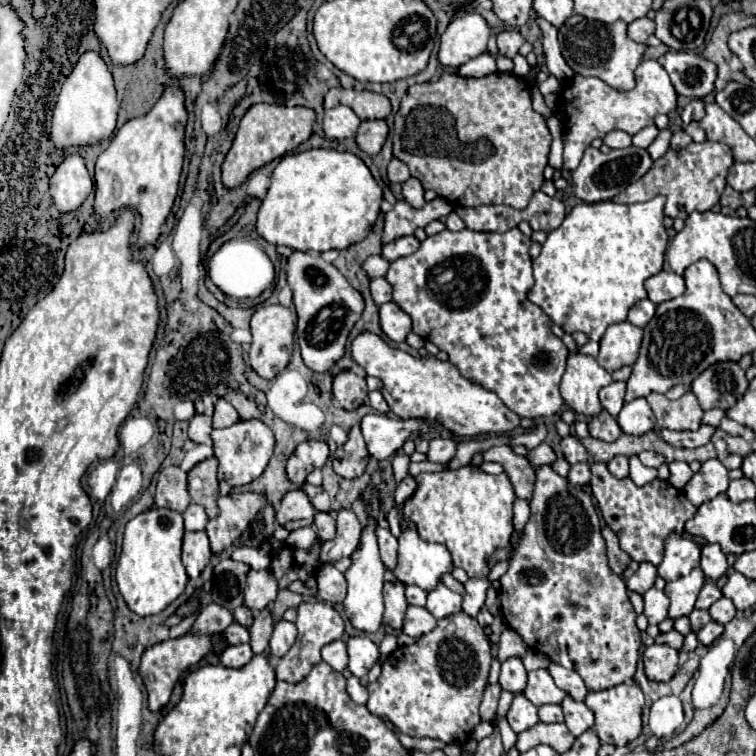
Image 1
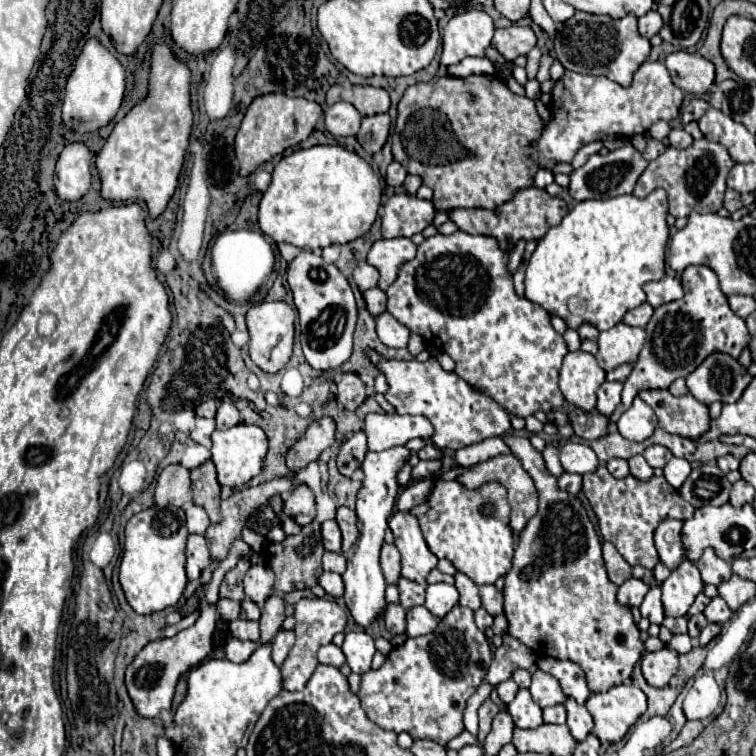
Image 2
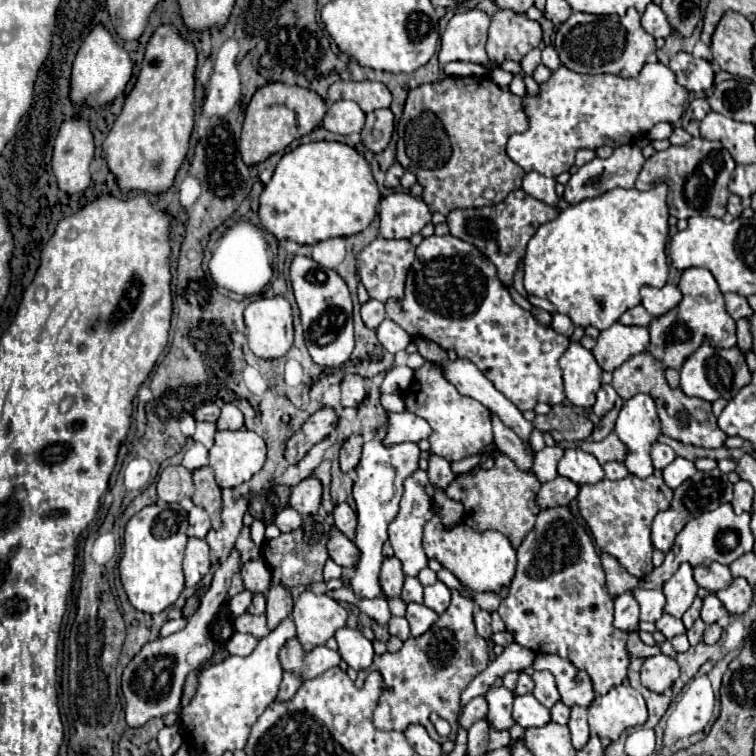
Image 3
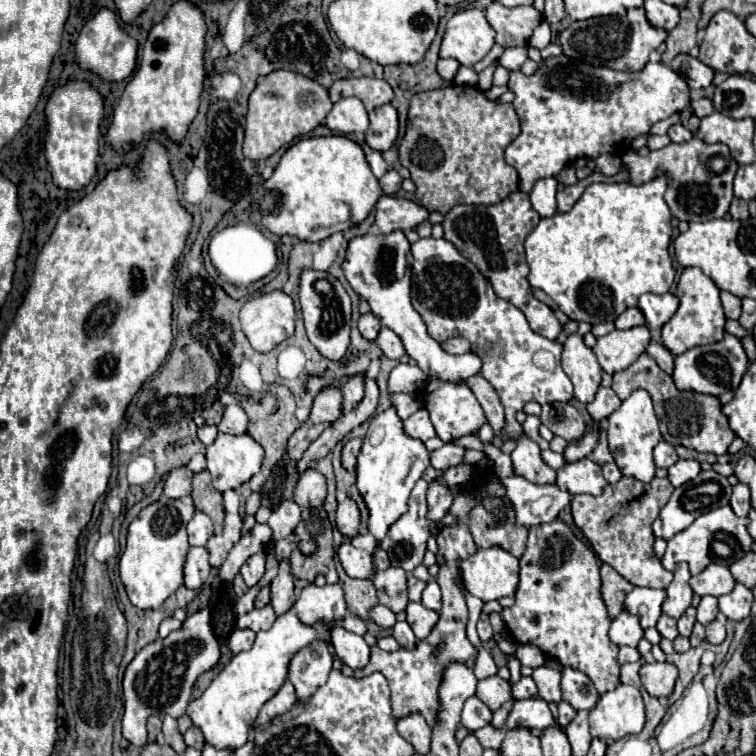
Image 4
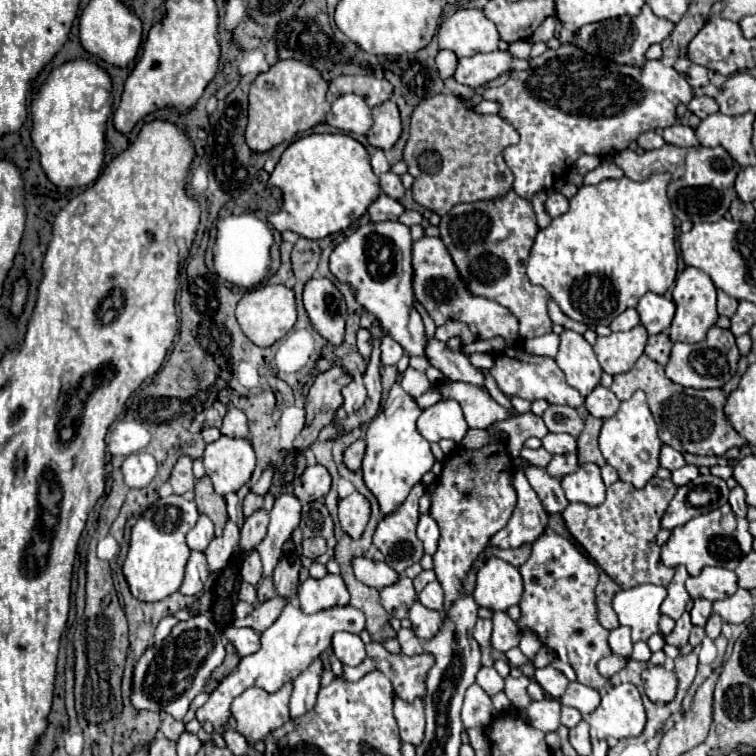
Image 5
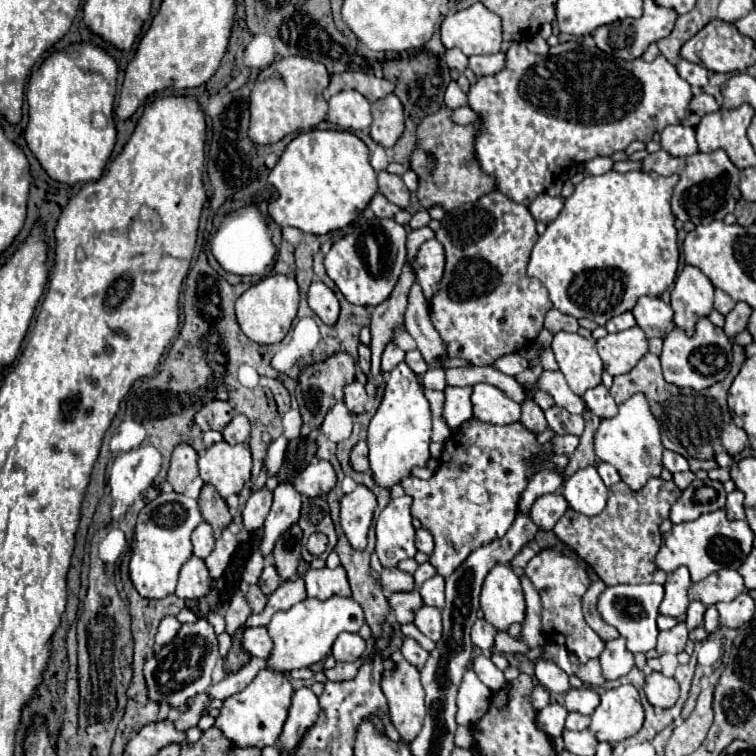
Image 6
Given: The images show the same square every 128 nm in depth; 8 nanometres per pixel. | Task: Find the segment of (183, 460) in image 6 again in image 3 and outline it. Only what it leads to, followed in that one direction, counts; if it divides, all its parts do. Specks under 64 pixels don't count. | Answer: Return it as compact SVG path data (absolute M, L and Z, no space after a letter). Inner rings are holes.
M168 466L158 478L158 498L164 502L180 502L194 494L192 472L184 466Z

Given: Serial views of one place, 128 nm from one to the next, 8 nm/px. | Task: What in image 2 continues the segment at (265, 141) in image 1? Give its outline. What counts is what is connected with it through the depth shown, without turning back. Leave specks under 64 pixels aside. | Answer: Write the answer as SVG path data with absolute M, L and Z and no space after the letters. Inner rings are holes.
M270 92L268 96L258 96L246 110L240 130L236 134L234 152L240 162L240 174L248 176L260 164L272 160L276 154L282 154L286 148L296 146L306 140L310 132L316 128L322 118L322 108L316 102L308 102L306 98L290 98L282 92Z

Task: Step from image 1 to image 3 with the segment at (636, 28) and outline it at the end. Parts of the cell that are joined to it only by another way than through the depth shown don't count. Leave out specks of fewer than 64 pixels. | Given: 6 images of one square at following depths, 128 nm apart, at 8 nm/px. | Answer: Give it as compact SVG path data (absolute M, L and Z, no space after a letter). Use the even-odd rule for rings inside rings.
M650 2L648 8L644 10L644 14L642 14L642 26L654 38L668 38L670 32L672 32L672 28L670 28L670 24L666 20L666 14L654 2Z

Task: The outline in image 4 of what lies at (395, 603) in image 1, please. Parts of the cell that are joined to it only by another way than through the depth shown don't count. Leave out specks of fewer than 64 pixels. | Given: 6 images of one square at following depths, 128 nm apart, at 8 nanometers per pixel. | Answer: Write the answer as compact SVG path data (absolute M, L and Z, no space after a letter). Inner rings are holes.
M396 622L396 626L394 626L392 630L394 630L394 634L392 634L392 636L398 640L398 644L400 644L402 648L406 648L406 650L412 650L412 648L416 646L418 638L414 636L412 628L410 628L406 622Z

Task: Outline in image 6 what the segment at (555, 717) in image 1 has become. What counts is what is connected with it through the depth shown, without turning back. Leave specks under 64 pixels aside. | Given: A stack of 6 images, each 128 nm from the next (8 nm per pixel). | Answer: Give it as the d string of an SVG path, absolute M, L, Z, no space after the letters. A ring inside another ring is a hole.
M570 712L566 718L566 728L568 730L584 730L590 726L590 716L578 714L578 712Z

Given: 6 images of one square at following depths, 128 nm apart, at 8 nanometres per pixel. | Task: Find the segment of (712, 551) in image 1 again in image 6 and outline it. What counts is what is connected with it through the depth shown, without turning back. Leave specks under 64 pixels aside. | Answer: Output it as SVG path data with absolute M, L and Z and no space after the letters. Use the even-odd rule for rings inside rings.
M722 568L718 572L712 572L700 582L694 582L688 590L690 600L698 600L704 606L712 606L718 602L734 600L740 592L744 592L744 580L736 570Z

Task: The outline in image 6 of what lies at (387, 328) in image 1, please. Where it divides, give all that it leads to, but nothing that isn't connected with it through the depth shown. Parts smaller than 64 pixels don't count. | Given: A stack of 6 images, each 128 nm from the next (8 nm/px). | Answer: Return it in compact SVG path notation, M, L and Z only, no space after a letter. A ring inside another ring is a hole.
M386 344L386 350L382 354L382 372L390 372L394 366L398 366L404 360L404 352L396 344Z

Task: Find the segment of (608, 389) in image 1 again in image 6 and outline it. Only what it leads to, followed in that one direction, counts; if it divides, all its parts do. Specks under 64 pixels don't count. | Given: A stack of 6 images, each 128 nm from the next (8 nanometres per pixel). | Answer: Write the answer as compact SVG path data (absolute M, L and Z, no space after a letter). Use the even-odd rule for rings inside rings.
M602 384L596 388L590 388L582 398L584 398L588 410L600 418L612 418L618 414L618 406L616 406L614 398Z

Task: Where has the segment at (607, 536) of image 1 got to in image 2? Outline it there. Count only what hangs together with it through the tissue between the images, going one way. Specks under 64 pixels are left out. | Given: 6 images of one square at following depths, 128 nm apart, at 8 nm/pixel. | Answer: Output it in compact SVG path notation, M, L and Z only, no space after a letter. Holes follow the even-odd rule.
M604 542L602 546L602 558L606 562L606 572L608 572L608 578L620 586L624 584L630 576L632 576L632 566L618 554L618 550L610 544L610 542Z

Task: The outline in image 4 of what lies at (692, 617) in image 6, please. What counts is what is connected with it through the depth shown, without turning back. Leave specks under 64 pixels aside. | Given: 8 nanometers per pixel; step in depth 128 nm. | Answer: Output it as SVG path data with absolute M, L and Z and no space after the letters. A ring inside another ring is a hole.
M704 596L696 608L696 620L700 624L710 624L718 614L718 600L714 596Z

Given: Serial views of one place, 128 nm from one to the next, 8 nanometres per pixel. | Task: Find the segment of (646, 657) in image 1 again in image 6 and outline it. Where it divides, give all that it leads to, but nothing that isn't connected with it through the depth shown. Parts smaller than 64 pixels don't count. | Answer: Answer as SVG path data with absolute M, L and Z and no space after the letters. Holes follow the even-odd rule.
M652 672L646 676L644 694L652 706L672 708L678 700L678 682L674 678L666 678L660 672Z

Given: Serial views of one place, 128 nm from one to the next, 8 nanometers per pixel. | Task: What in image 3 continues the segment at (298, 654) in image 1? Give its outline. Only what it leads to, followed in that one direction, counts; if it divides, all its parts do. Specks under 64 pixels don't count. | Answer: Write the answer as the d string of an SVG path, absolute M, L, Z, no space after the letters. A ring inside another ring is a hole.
M306 590L294 604L292 620L298 628L298 640L306 650L326 644L338 628L346 626L348 612L328 594ZM284 672L284 678L282 678L282 684L280 684L280 690L278 690L276 700L292 700L292 696L296 694L296 690L300 686L302 686L302 680L298 680L290 672Z

